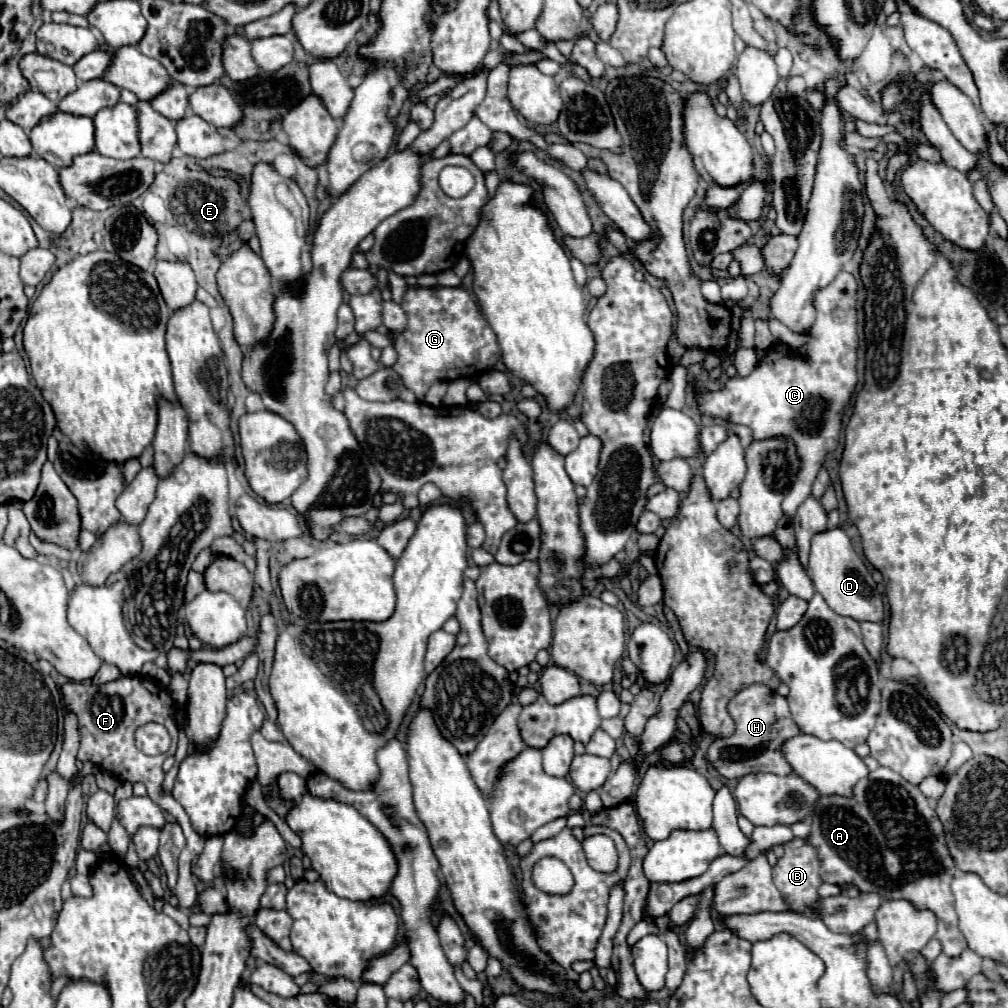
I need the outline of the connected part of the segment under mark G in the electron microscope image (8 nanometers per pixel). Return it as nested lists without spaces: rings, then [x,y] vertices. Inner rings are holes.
[[[416,287],[406,291],[400,305],[408,317],[406,329],[400,333],[386,333],[398,353],[398,361],[392,369],[400,375],[404,387],[416,393],[418,401],[424,399],[426,391],[436,381],[470,377],[476,371],[480,373],[496,365],[500,355],[496,335],[468,291],[458,287]]]

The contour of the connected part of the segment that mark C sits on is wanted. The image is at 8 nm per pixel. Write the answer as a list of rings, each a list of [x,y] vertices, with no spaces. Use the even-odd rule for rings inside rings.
[[[842,269],[836,279],[814,297],[816,321],[806,331],[806,335],[810,335],[806,353],[798,353],[790,345],[778,341],[764,353],[748,377],[732,377],[720,391],[706,393],[698,399],[702,413],[750,427],[756,441],[788,437],[796,445],[800,471],[782,503],[784,515],[788,517],[794,517],[798,505],[810,495],[818,469],[822,467],[826,455],[836,449],[842,427],[842,411],[850,403],[858,383],[856,301],[858,283],[852,273]]]

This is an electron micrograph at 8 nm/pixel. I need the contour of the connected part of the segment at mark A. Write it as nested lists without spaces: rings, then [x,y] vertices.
[[[878,767],[854,785],[850,797],[820,795],[810,817],[812,825],[806,843],[818,853],[822,881],[836,883],[840,887],[856,887],[860,893],[878,893],[884,899],[904,899],[920,911],[932,911],[938,919],[936,939],[942,943],[942,953],[948,957],[960,957],[960,953],[966,949],[966,939],[958,929],[958,917],[954,913],[950,893],[950,881],[956,873],[956,863],[948,851],[944,827],[936,815],[934,803],[926,799],[916,785],[908,783],[902,775],[888,767]]]

